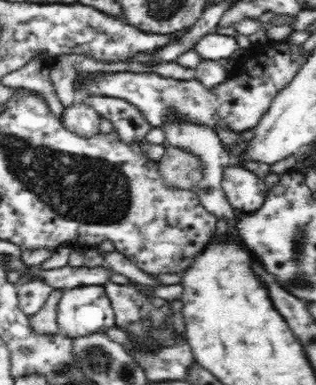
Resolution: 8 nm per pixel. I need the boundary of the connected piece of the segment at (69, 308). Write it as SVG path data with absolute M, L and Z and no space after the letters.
M104 285L65 289L57 307L59 334L75 338L105 333L114 325L114 312Z

